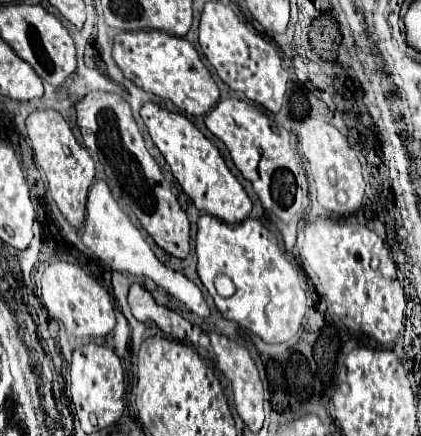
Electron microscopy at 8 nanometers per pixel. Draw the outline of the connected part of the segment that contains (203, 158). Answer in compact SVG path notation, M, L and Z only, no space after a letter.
M153 102L141 108L141 118L151 134L151 140L169 164L175 180L181 184L185 194L193 200L197 210L221 218L223 222L241 222L251 214L251 200L237 178L227 168L219 150L195 128L183 114L169 112Z

